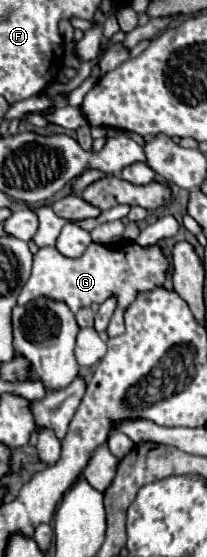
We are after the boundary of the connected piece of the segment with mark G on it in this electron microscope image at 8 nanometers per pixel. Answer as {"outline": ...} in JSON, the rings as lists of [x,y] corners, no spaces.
{"outline":[[[92,242],[86,252],[78,258],[62,256],[56,248],[38,248],[34,254],[34,268],[30,280],[24,284],[18,304],[28,304],[30,300],[38,300],[42,296],[50,300],[62,300],[68,304],[72,312],[78,312],[84,306],[90,304],[102,304],[110,296],[116,296],[116,312],[108,325],[108,336],[120,336],[124,332],[124,312],[126,308],[136,300],[138,294],[150,292],[164,284],[166,272],[168,272],[168,258],[164,256],[164,250],[158,244],[152,244],[150,248],[142,248],[136,242],[120,242],[120,244],[96,244]]]}

